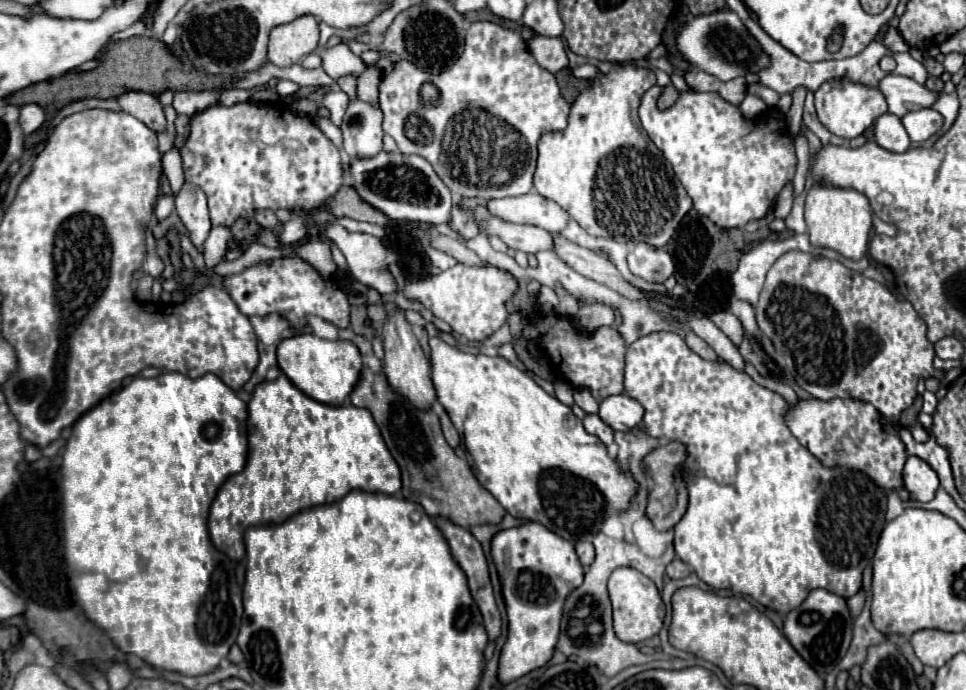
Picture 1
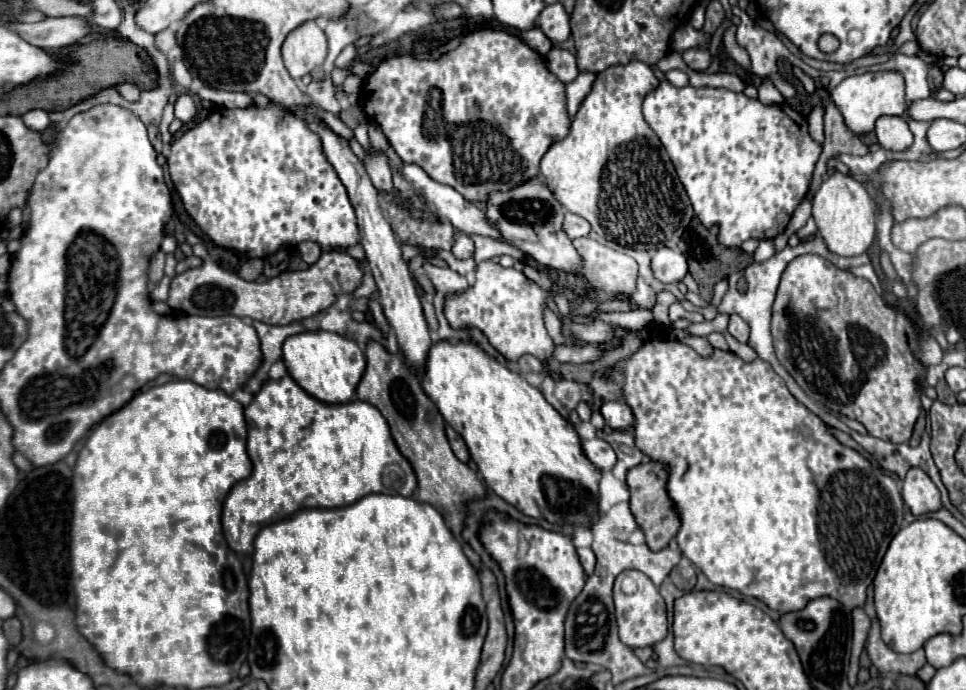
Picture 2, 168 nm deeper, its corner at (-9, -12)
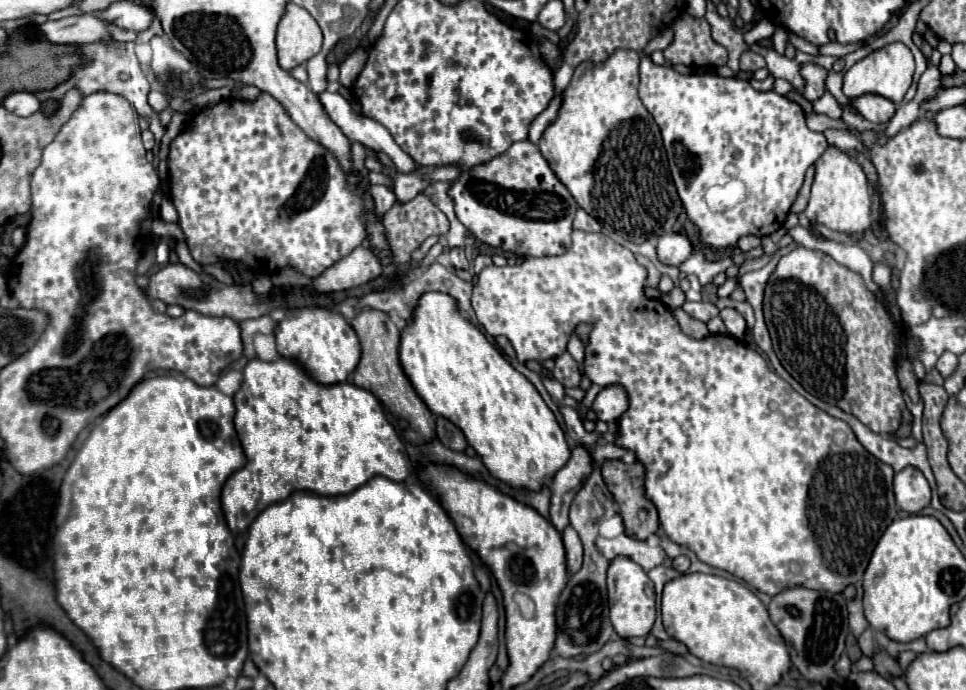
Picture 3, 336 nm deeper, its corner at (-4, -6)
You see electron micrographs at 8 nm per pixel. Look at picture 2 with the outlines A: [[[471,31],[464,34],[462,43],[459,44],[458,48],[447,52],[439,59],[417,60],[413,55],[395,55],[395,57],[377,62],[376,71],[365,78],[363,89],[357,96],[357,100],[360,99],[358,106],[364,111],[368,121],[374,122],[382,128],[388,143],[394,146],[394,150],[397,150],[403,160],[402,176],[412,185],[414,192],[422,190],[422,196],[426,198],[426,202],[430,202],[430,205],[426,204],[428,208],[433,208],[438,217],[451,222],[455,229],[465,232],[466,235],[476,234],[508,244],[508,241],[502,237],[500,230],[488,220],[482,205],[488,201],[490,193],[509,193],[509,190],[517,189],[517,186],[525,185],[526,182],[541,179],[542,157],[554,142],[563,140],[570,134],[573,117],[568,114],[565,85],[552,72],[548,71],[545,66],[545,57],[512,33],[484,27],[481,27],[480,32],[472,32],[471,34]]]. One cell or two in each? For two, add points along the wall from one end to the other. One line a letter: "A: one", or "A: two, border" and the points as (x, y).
A: two, border (404, 163), (411, 162), (419, 165), (436, 181), (453, 187), (465, 199), (481, 205)

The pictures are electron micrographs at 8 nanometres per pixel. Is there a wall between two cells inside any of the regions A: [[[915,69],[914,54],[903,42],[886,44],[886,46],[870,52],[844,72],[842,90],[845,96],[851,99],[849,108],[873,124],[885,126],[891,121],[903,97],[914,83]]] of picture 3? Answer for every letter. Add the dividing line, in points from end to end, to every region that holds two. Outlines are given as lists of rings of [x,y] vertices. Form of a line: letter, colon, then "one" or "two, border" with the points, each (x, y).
A: two, border (851, 99), (863, 93), (878, 93), (884, 95), (897, 107)

